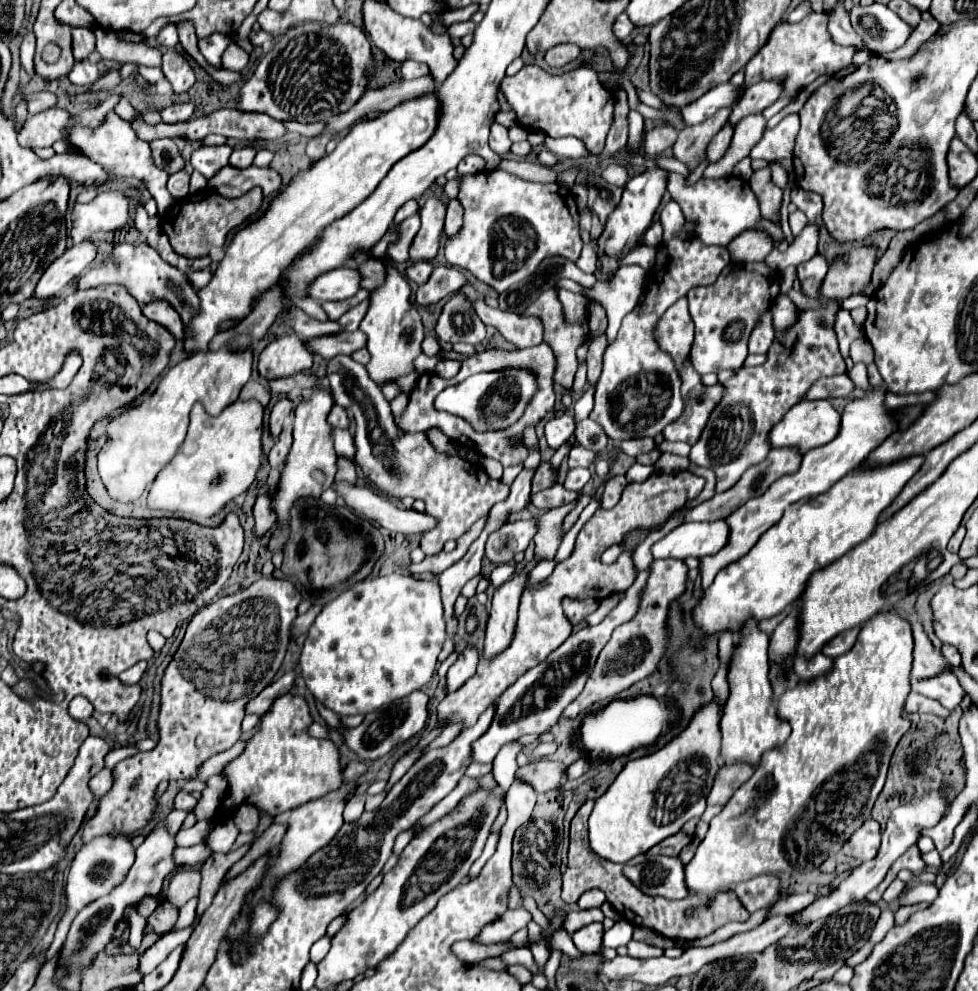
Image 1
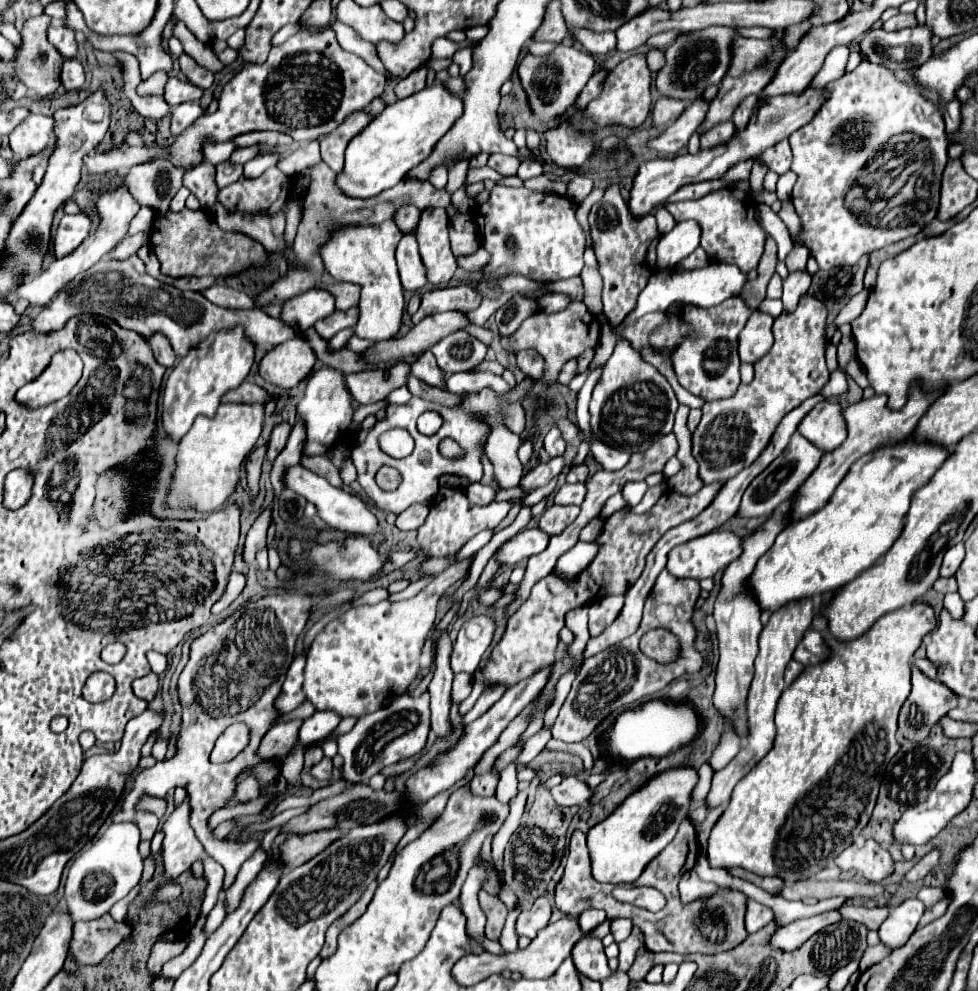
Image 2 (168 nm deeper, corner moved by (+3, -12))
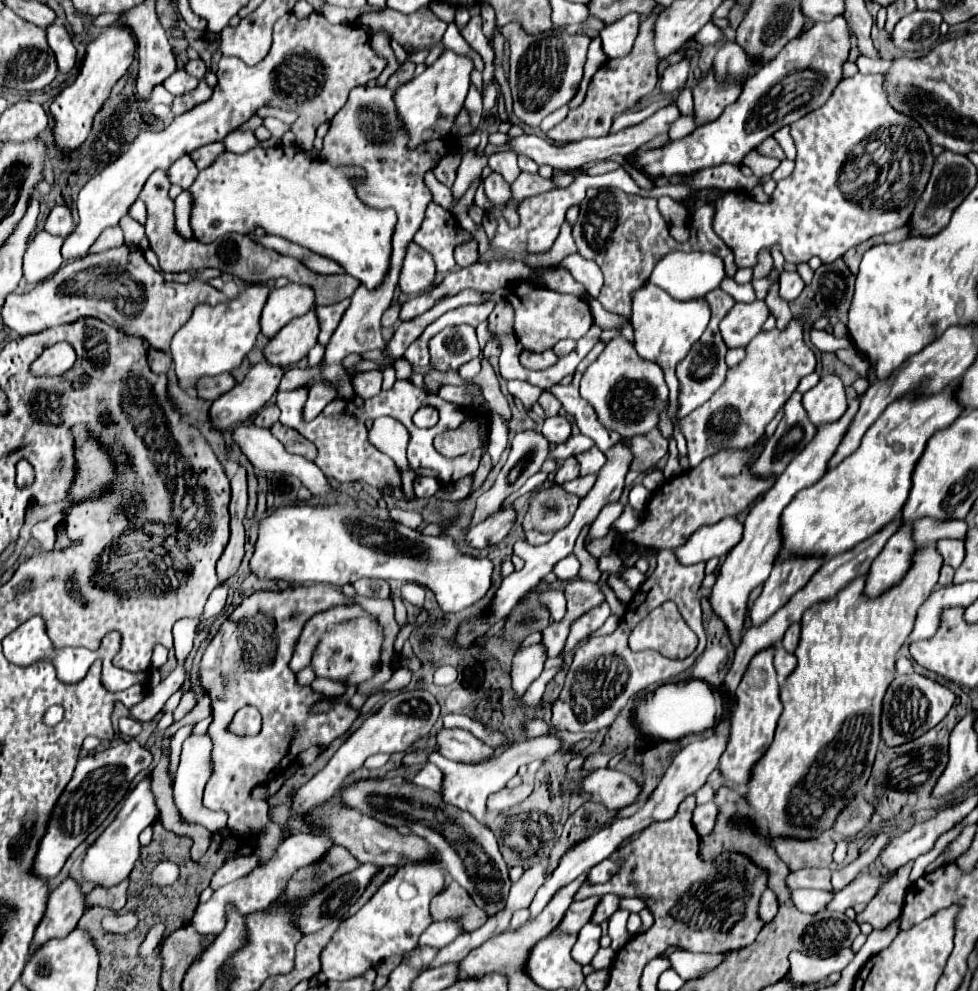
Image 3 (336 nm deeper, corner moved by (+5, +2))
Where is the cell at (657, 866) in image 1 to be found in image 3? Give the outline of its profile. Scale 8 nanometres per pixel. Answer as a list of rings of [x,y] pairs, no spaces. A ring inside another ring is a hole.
[[[804,868],[798,872],[790,872],[786,882],[788,888],[820,888],[820,890],[832,890],[830,886],[830,870],[828,868]]]

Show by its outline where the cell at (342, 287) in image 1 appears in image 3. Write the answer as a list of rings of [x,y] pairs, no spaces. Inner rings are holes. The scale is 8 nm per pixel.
[[[286,284],[284,288],[274,288],[262,310],[260,326],[262,334],[272,338],[290,320],[304,316],[314,308],[314,290],[302,284]]]

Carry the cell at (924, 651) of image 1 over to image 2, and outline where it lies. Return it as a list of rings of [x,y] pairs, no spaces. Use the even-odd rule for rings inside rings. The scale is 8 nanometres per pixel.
[[[912,668],[912,692],[898,716],[898,734],[910,742],[922,742],[932,728],[958,704],[958,698],[938,680],[926,678]]]

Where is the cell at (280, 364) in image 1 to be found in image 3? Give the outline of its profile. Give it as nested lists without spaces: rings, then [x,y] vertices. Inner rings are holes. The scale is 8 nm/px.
[[[314,310],[302,318],[294,318],[294,322],[288,322],[274,338],[268,340],[264,348],[266,362],[272,362],[274,366],[298,364],[318,342],[318,332],[320,328]]]

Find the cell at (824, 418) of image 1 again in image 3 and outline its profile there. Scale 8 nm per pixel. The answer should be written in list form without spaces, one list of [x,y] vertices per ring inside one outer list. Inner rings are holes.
[[[834,374],[820,378],[820,382],[802,396],[802,406],[816,426],[840,420],[848,410],[842,380]]]

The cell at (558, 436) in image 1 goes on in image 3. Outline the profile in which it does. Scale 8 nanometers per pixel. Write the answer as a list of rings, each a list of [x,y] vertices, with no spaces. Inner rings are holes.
[[[564,416],[546,418],[546,420],[544,420],[542,434],[544,434],[544,438],[546,438],[550,444],[562,444],[562,442],[566,442],[568,436],[570,436],[570,422],[568,422]]]

